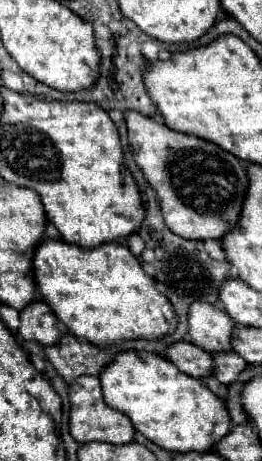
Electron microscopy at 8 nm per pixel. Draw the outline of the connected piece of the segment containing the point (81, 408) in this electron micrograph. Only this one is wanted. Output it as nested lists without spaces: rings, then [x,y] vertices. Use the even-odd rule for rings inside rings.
[[[83,375],[75,383],[69,385],[69,399],[71,399],[71,413],[69,413],[69,429],[71,435],[79,443],[91,443],[91,441],[107,441],[113,445],[133,443],[135,427],[131,419],[125,413],[119,413],[117,409],[111,409],[101,393],[101,381],[99,377]]]

